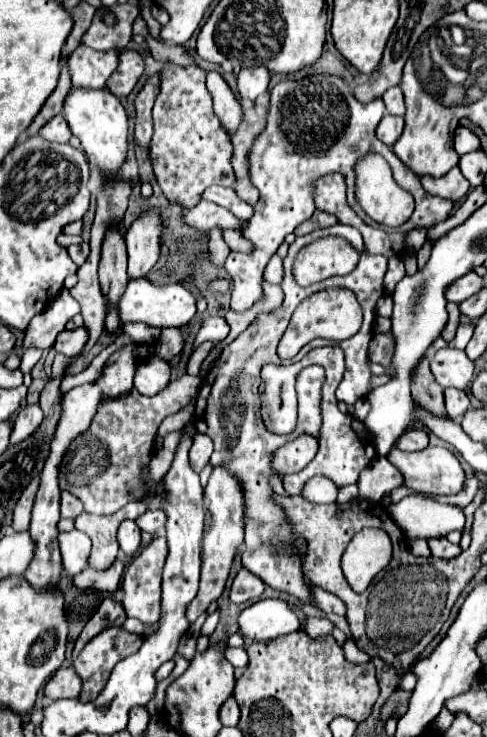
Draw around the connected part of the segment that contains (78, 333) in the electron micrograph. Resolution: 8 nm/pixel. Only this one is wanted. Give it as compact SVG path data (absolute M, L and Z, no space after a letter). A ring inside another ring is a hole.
M78 327L74 331L62 331L56 337L54 347L56 347L58 353L64 353L66 357L74 357L76 353L82 351L86 341L88 341L88 331L84 327Z

